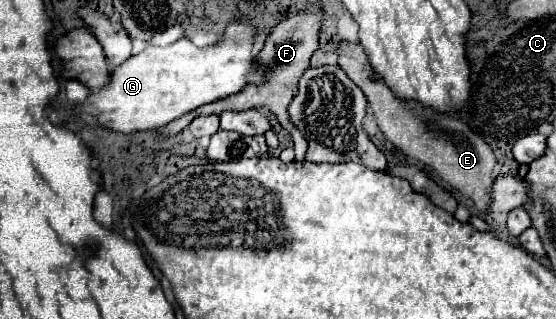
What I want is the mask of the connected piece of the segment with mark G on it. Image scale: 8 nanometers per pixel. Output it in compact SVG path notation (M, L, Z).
M234 21L224 29L218 43L200 51L190 39L180 39L168 47L148 47L116 67L112 81L100 91L90 93L76 113L96 115L102 125L120 133L146 131L164 127L202 105L236 95L246 85L264 85L272 69L260 67L252 57L256 37L254 25Z

